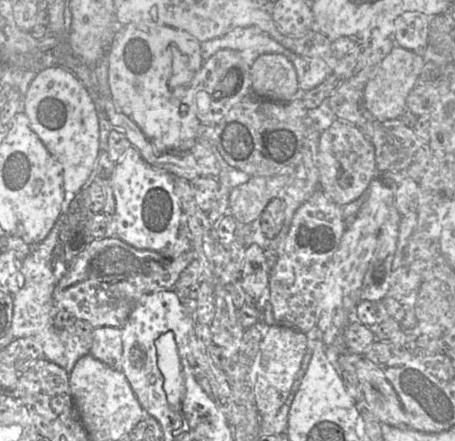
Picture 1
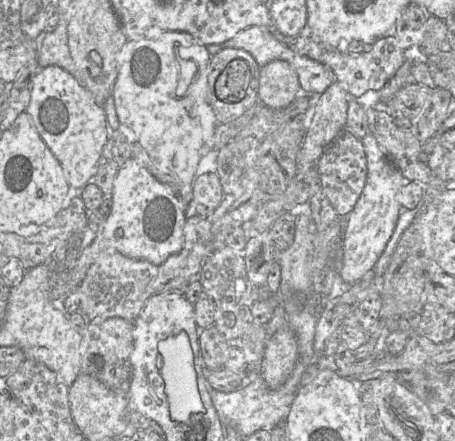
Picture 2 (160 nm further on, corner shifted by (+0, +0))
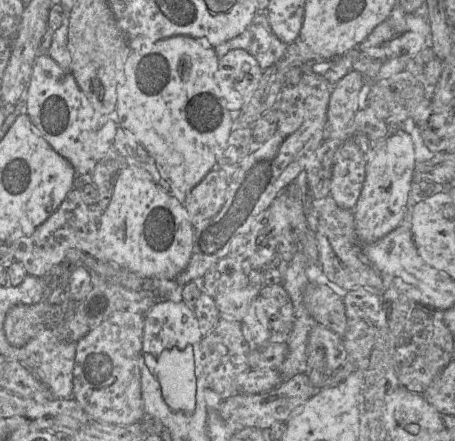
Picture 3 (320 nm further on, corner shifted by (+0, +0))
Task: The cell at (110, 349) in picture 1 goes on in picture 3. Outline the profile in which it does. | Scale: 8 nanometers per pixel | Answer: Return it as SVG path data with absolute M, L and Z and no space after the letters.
M116 311L77 342L74 399L97 422L129 425L144 418L140 373L143 331L144 313Z

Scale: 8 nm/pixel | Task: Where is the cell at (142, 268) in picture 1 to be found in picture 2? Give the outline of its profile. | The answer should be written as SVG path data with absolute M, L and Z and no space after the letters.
M244 171L239 184L236 185L236 191L224 194L219 206L211 214L186 219L181 251L171 255L160 265L130 258L117 251L105 251L91 264L80 284L80 309L90 321L120 317L134 322L148 298L170 280L178 277L187 280L197 279L205 258L222 249L226 245L227 236L235 228L254 218L267 195Z

